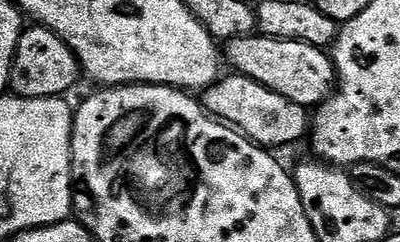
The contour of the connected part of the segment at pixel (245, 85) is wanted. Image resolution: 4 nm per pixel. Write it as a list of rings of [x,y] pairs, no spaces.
[[[239,73],[217,78],[211,85],[203,88],[204,108],[218,119],[233,126],[248,136],[253,143],[265,149],[288,147],[310,131],[309,108],[287,99],[282,93],[276,93],[266,85]]]

